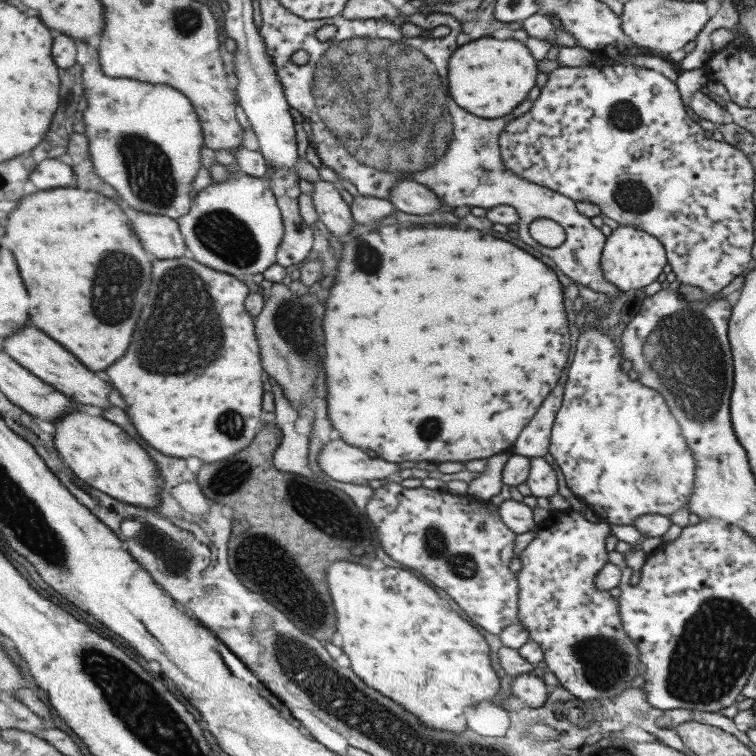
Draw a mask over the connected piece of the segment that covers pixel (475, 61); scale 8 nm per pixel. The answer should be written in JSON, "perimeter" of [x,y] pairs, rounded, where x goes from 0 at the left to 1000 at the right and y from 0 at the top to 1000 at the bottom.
{"perimeter":[[[646,48],[646,50],[627,53],[616,61],[608,61],[603,66],[603,71],[595,77],[595,90],[593,90],[595,124],[603,132],[603,138],[611,140],[614,146],[619,146],[622,151],[648,157],[665,156],[697,132],[701,119],[709,114],[712,95],[712,81],[693,57],[679,50],[661,53]]]}

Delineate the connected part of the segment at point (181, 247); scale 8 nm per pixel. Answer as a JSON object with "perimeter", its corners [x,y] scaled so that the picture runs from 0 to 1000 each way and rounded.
{"perimeter":[[[169,278],[168,282],[185,323],[201,341],[225,344],[249,339],[246,319],[229,288],[185,278]]]}

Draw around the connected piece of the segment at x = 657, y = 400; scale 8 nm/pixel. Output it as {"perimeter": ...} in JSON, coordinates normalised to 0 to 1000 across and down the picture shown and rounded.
{"perimeter":[[[786,426],[767,440],[762,456],[762,467],[757,474],[757,481],[751,487],[751,503],[746,511],[746,526],[743,537],[735,548],[730,571],[728,574],[728,590],[725,599],[733,604],[733,610],[741,618],[746,632],[750,635],[749,642],[754,648],[770,659],[778,671],[788,680],[794,689],[800,692],[815,693],[815,696],[828,696],[828,693],[839,693],[841,685],[847,685],[847,680],[876,680],[886,684],[894,675],[907,675],[910,672],[910,661],[915,656],[918,648],[918,632],[921,632],[921,607],[915,594],[910,591],[907,579],[899,567],[897,554],[889,549],[884,533],[878,532],[876,522],[870,517],[849,509],[847,504],[833,503],[831,495],[823,489],[823,479],[825,472],[812,454],[812,446],[804,444],[804,437],[800,427]]]}

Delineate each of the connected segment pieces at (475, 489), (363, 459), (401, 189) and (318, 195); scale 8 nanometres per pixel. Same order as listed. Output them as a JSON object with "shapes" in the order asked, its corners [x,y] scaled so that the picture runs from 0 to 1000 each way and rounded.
{"shapes":[[[[676,594],[661,601],[653,601],[643,607],[643,622],[627,632],[619,642],[616,653],[646,663],[651,656],[661,653],[664,646],[664,623],[669,610],[679,602]]],[[[452,581],[429,587],[429,593],[423,595],[423,603],[421,603],[421,615],[431,626],[434,634],[475,642],[485,640],[487,635],[495,635],[495,632],[505,632],[503,622],[508,624],[508,619],[513,619],[511,627],[519,624],[516,616],[511,616],[511,611],[505,611],[503,606],[489,606],[481,595],[458,587],[458,583]]],[[[542,234],[526,235],[526,243],[519,249],[513,265],[529,280],[550,286],[582,280],[582,275],[587,272],[587,267],[574,253]]],[[[426,237],[414,243],[413,269],[421,282],[421,290],[443,315],[463,310],[470,291],[462,271],[450,259],[448,249]]]]}

